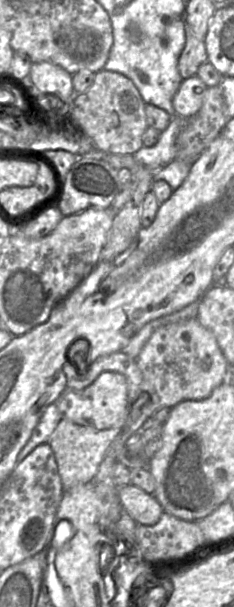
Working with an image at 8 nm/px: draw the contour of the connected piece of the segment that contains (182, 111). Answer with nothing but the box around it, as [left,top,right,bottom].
[172,75,206,118]

